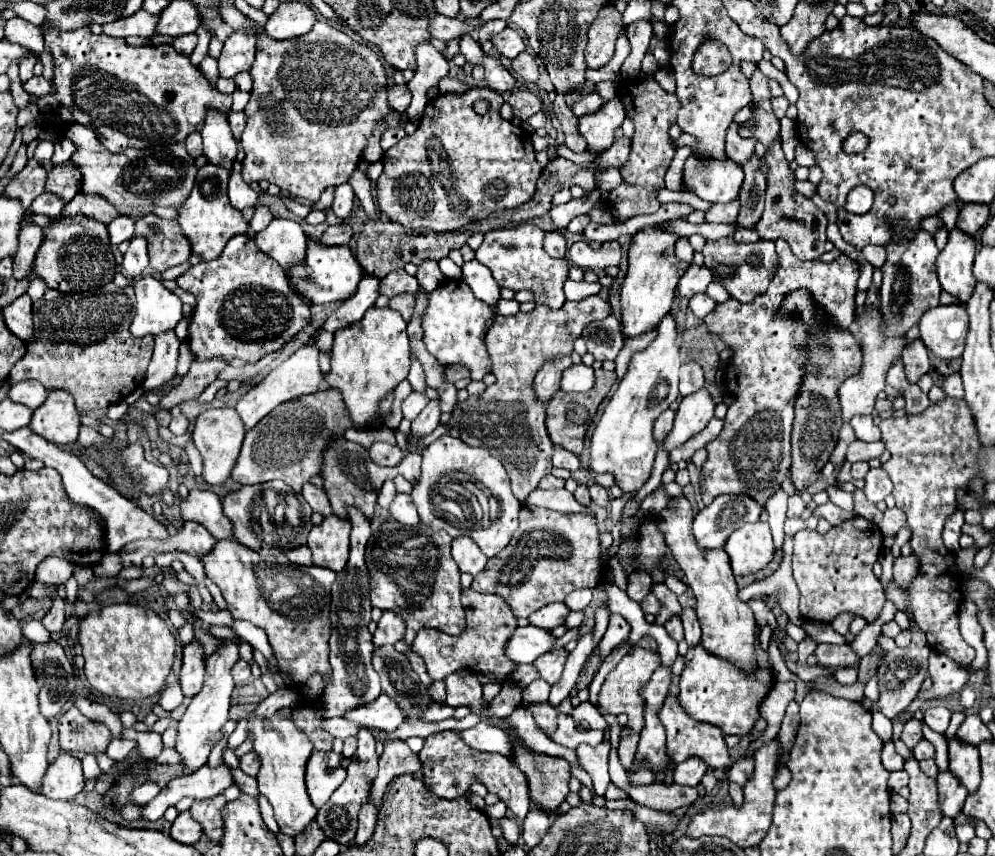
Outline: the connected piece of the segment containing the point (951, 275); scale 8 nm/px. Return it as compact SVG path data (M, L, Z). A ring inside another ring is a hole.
M954 228L950 230L948 242L936 260L942 290L946 290L952 296L958 296L962 302L966 302L972 296L972 290L976 286L976 280L972 278L974 252L974 238Z

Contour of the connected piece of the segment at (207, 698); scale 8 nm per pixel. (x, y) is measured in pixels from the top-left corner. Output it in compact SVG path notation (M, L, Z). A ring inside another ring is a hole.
M222 640L222 644L216 648L214 654L206 658L206 674L204 674L204 686L202 690L190 700L180 726L178 726L178 740L176 740L176 752L182 756L182 764L188 768L200 768L206 764L208 754L212 746L222 738L218 732L228 720L228 708L230 708L230 694L234 688L232 680L232 666L238 662L240 654L240 642L238 640Z

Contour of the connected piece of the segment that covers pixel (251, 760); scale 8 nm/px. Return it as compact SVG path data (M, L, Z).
M248 752L244 756L240 756L240 770L250 774L250 776L256 776L256 770L260 768L260 758L256 758L254 752Z

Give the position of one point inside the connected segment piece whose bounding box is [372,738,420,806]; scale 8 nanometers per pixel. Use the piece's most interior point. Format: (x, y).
(397, 758)

